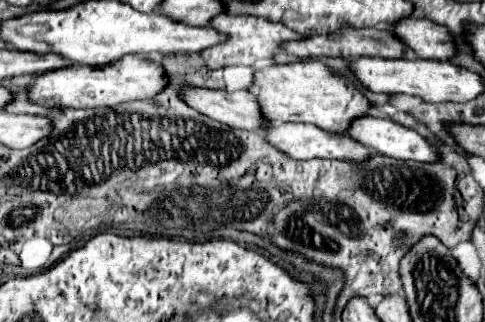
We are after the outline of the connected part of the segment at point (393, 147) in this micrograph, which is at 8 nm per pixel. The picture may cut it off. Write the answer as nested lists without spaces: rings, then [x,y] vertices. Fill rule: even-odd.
[[[366,114],[352,120],[348,126],[348,136],[390,158],[416,162],[432,162],[438,158],[434,146],[430,146],[420,134],[380,116]]]

